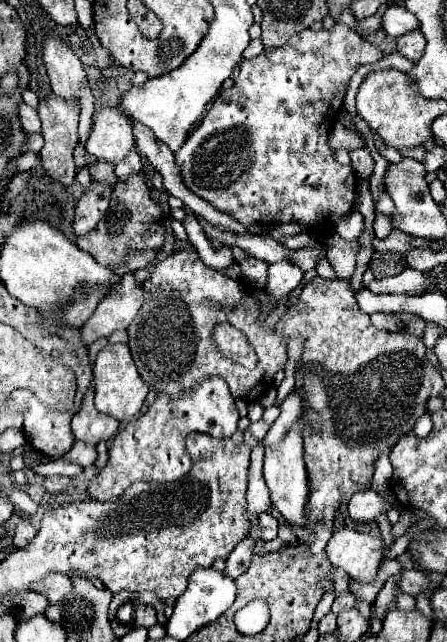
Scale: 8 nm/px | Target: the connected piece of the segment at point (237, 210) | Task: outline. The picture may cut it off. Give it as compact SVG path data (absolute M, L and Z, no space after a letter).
M334 24L332 30L302 30L298 34L294 34L290 38L288 44L274 48L274 50L266 50L250 60L244 60L240 66L240 74L236 78L236 84L230 90L222 90L218 94L218 98L214 100L212 108L208 110L208 114L202 118L202 122L198 124L198 128L188 136L188 140L184 142L184 146L174 154L176 164L180 166L182 172L182 182L186 184L188 190L192 190L196 196L200 196L202 200L206 200L208 204L212 204L214 208L218 208L220 212L226 212L230 216L234 216L240 224L254 224L254 222L300 222L306 226L312 226L316 232L322 234L332 234L336 222L348 214L354 206L354 196L356 196L356 174L352 174L352 166L342 166L334 160L334 150L328 144L328 132L336 120L336 116L342 112L344 108L344 94L348 88L348 82L352 78L352 74L362 66L362 64L374 64L382 58L382 52L378 46L370 44L368 40L362 40L356 32L352 32L348 26L344 24Z

